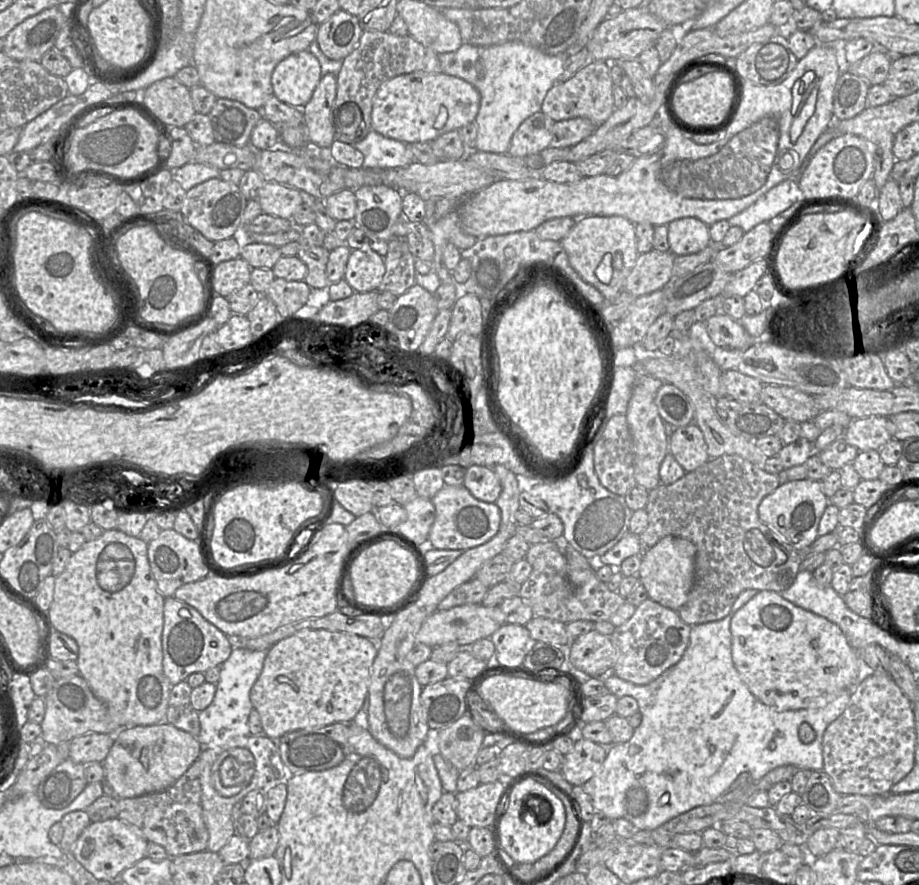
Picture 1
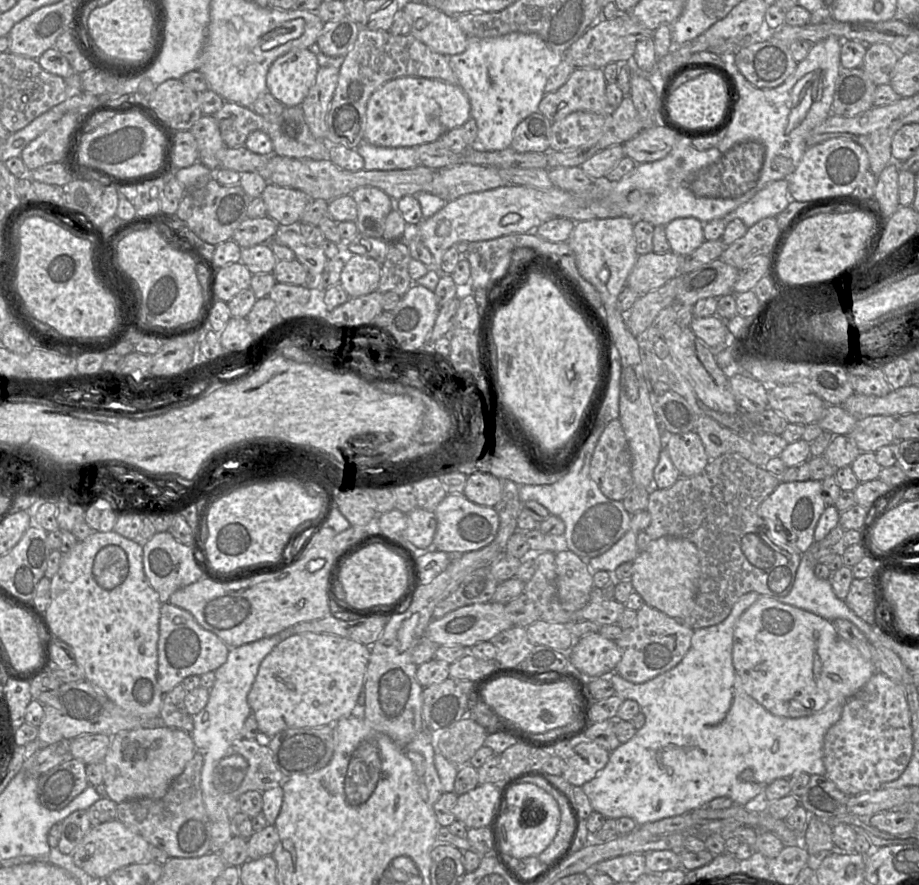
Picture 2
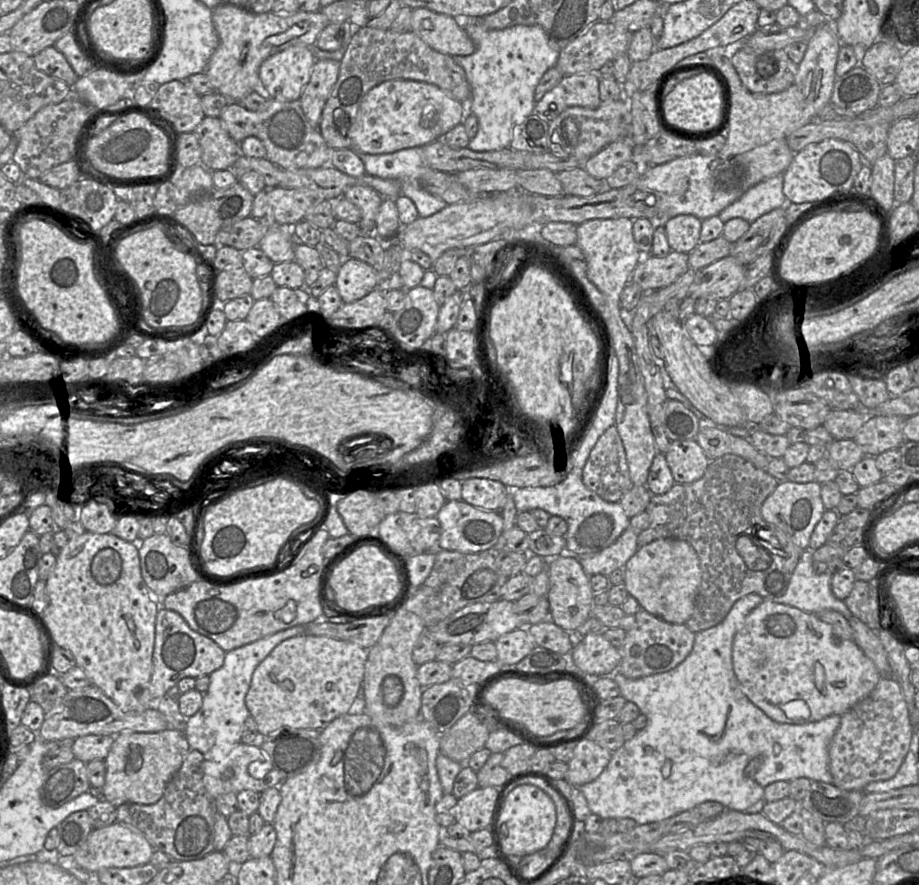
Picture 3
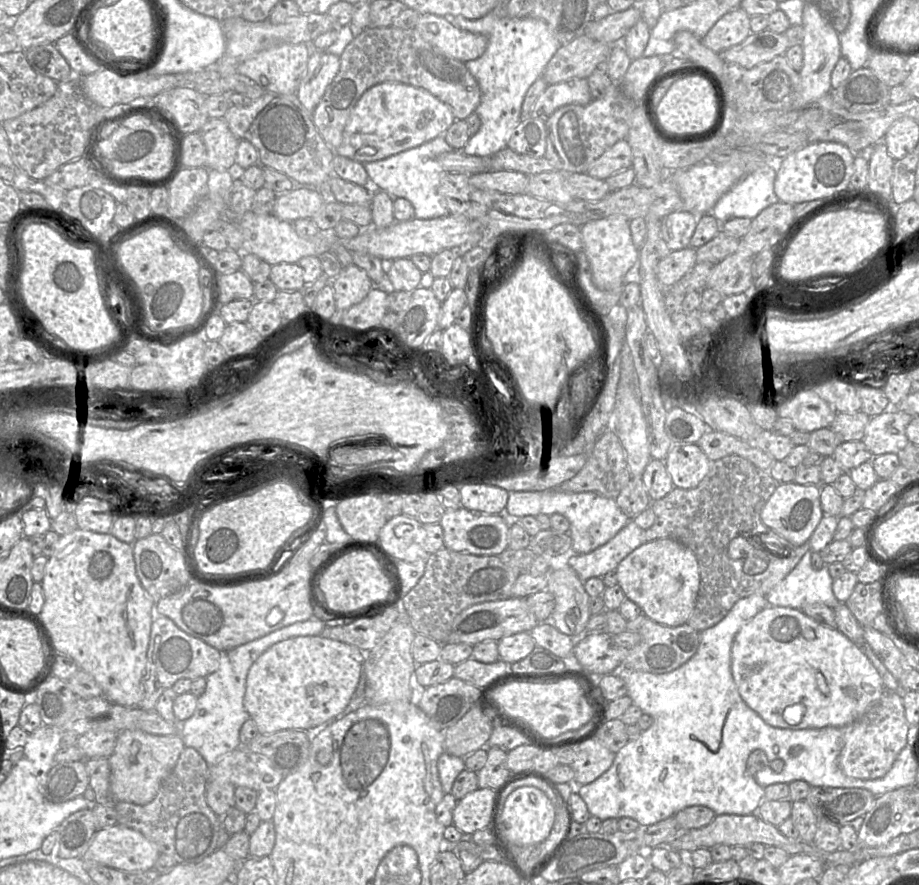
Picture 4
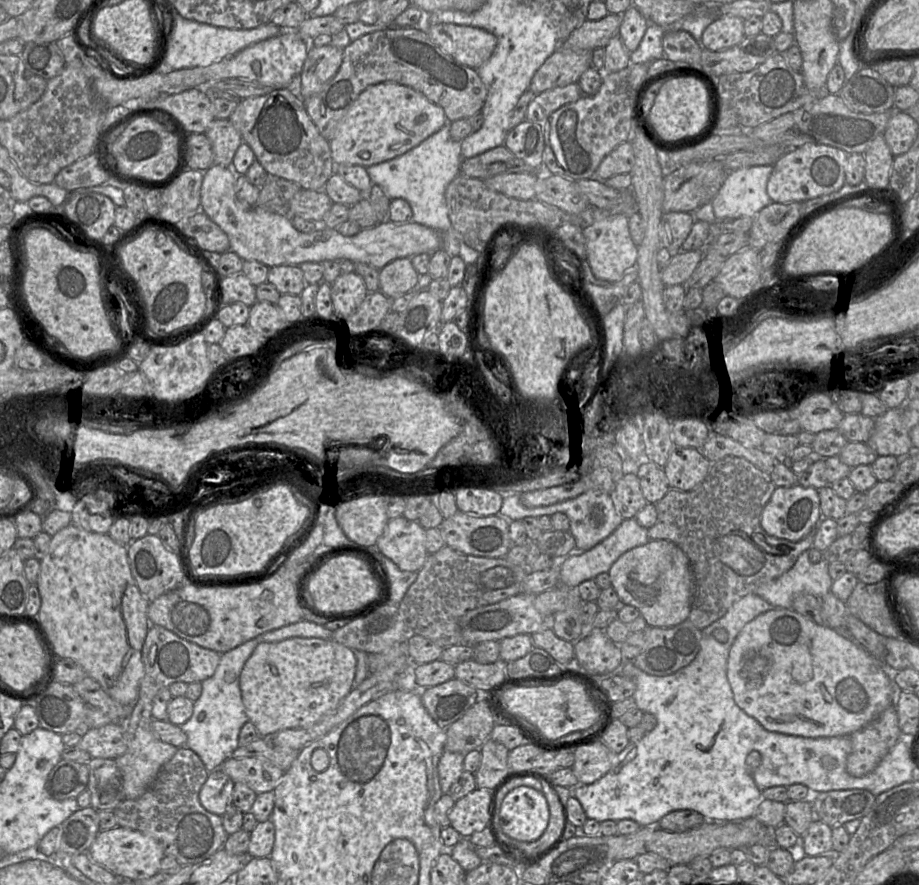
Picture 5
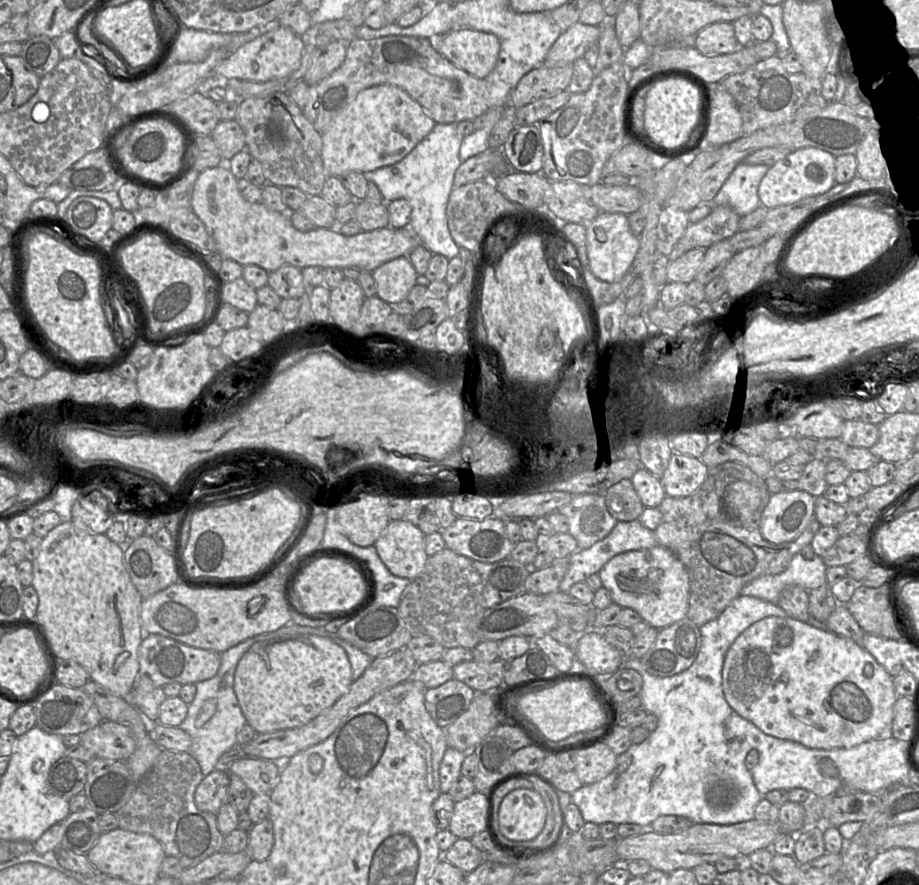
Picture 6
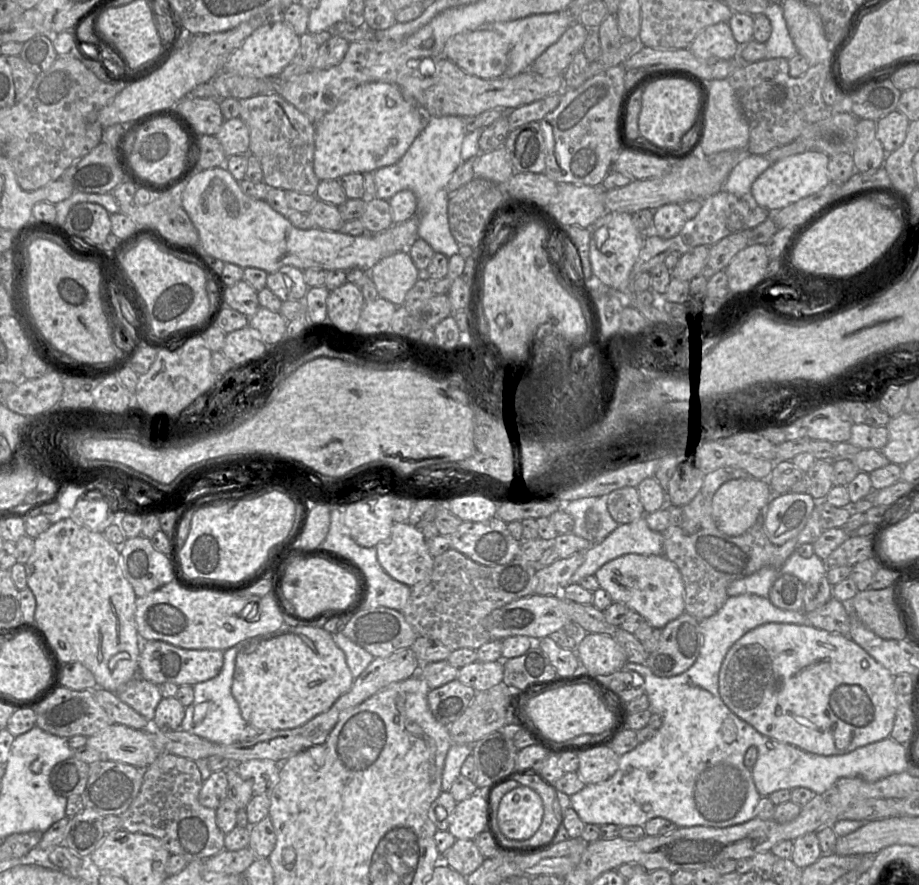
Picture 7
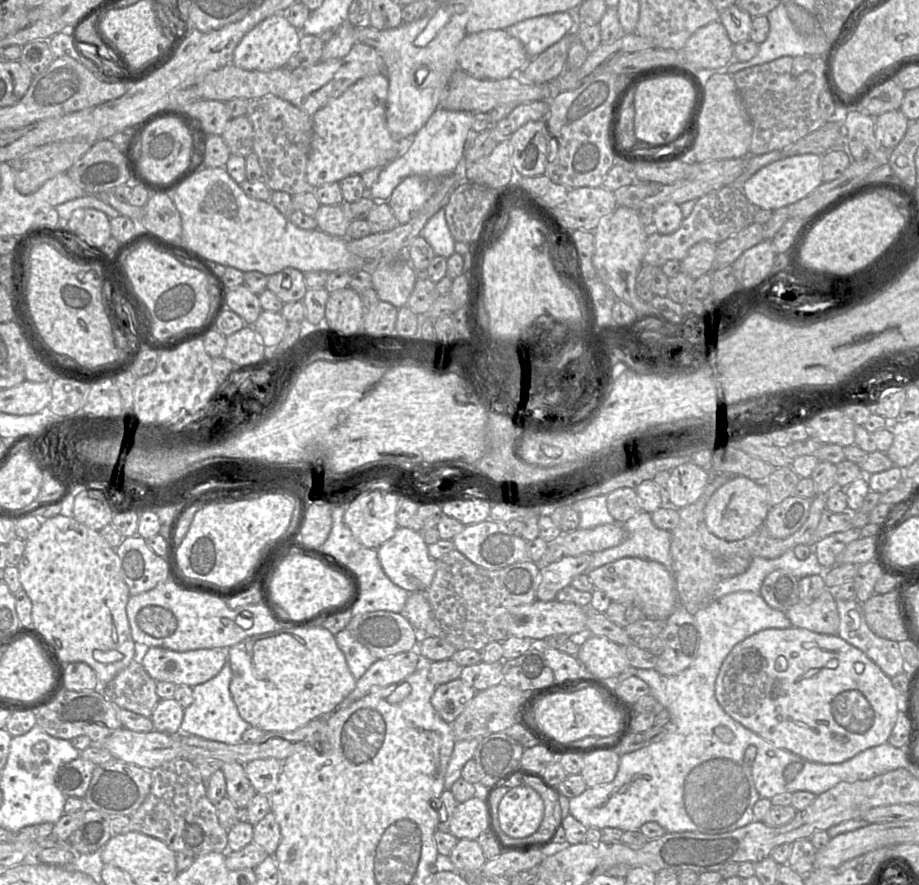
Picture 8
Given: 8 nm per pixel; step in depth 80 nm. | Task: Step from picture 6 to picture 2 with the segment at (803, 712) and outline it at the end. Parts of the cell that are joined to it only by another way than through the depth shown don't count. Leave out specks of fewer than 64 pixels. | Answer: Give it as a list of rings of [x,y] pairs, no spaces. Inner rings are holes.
[[[760,596],[734,626],[732,662],[746,693],[772,714],[787,718],[810,716],[850,699],[876,670],[837,634],[832,622]]]

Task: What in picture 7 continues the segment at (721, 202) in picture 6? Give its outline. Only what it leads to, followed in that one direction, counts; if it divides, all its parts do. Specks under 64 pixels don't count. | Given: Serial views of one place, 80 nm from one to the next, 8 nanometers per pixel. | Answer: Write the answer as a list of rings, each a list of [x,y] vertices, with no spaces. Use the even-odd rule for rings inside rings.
[[[754,154],[744,156],[728,175],[722,190],[753,203],[751,186],[772,164],[764,156]]]

